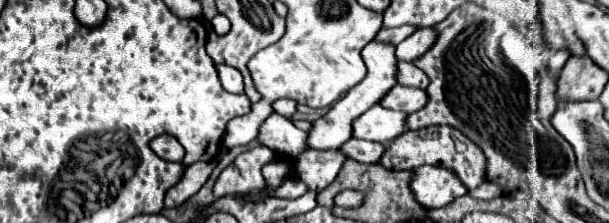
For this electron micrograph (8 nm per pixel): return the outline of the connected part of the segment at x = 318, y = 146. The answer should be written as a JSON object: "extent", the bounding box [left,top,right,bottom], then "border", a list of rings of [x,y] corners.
{"extent":[306,42,396,150],"border":[[[372,42],[364,48],[364,62],[366,62],[366,68],[368,68],[368,74],[366,78],[356,84],[352,90],[348,90],[340,100],[336,100],[328,114],[314,120],[312,122],[312,128],[308,130],[308,136],[306,136],[306,146],[308,150],[330,150],[330,148],[338,148],[340,144],[344,144],[344,140],[350,140],[352,138],[352,120],[356,116],[360,116],[360,112],[366,112],[370,106],[378,104],[378,100],[396,84],[396,56],[394,56],[394,46],[390,44],[380,44],[380,42]]]}

